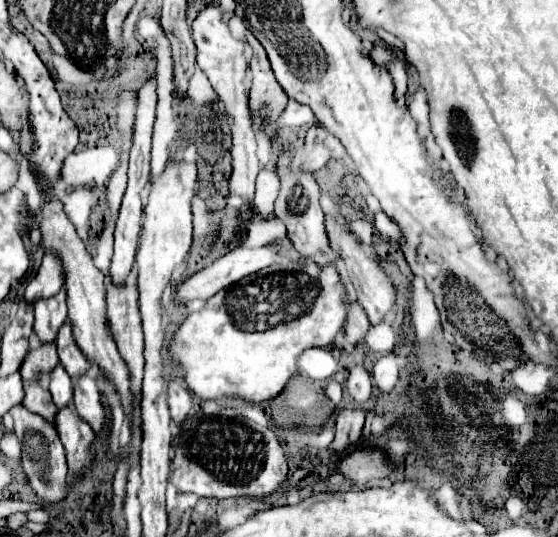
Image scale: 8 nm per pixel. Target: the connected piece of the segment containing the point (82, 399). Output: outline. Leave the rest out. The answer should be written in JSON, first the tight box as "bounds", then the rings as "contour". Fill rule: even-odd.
{"bounds":[74,373,104,433],"contour":[[[86,373],[74,381],[74,407],[76,413],[90,423],[90,427],[98,433],[104,423],[104,407],[100,403],[100,389],[96,379]]]}

